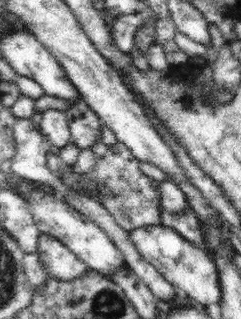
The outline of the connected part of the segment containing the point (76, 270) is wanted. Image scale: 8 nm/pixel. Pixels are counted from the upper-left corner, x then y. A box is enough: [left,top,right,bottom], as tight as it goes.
[37,234,90,281]

